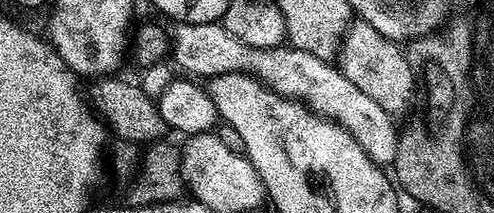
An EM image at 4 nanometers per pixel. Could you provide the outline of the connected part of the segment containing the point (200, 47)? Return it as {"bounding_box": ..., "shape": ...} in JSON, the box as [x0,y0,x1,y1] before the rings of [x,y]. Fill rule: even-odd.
{"bounding_box":[170,21,400,167],"shape":[[[223,21],[182,22],[175,29],[176,31],[173,29],[170,34],[172,40],[170,58],[177,67],[180,65],[185,70],[183,72],[185,75],[196,80],[211,80],[223,74],[245,74],[253,81],[263,83],[280,97],[291,98],[298,103],[303,103],[312,114],[340,126],[356,141],[358,148],[366,156],[370,156],[370,160],[374,160],[376,166],[391,167],[394,156],[398,152],[398,140],[400,139],[398,128],[396,130],[392,124],[393,117],[382,108],[378,108],[378,104],[374,104],[374,100],[370,100],[370,96],[359,91],[356,85],[350,84],[350,80],[346,80],[346,76],[332,62],[323,62],[318,56],[310,56],[310,52],[302,52],[284,44],[275,48],[250,48],[250,44],[242,44],[238,36],[226,32]]]}

